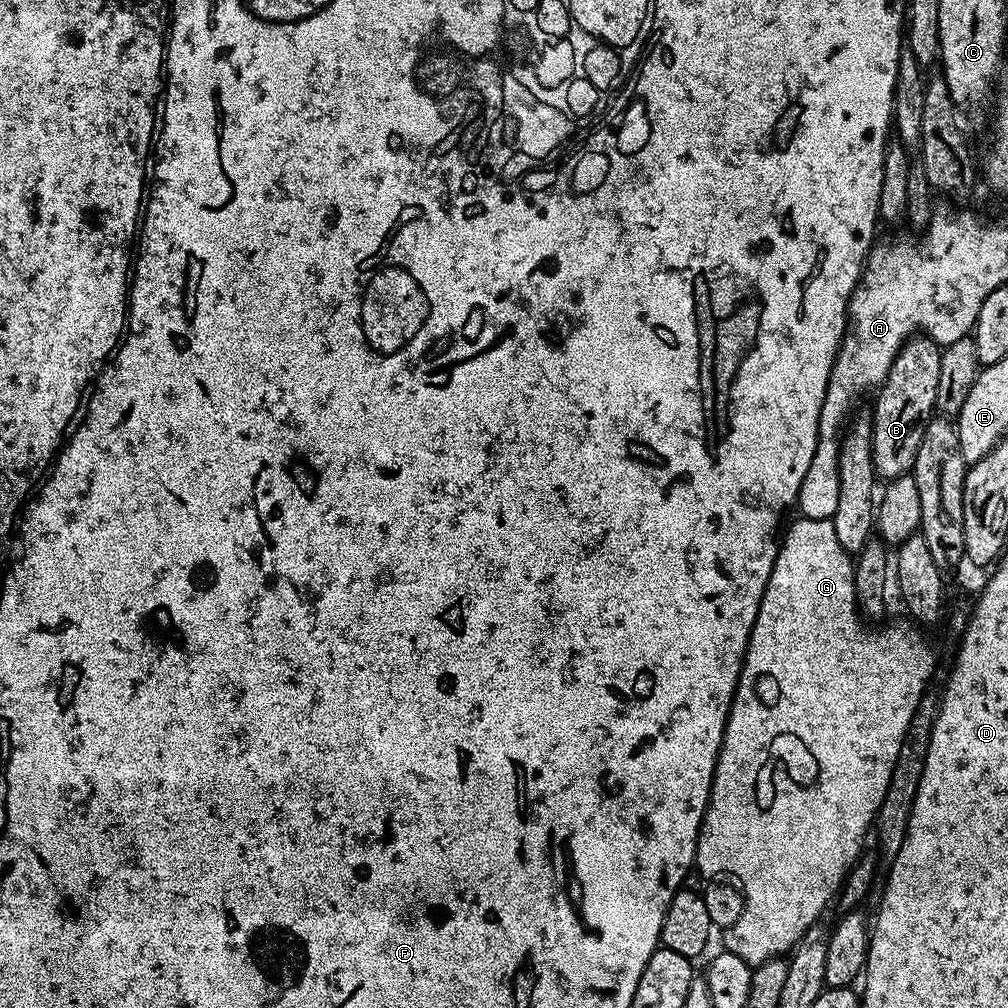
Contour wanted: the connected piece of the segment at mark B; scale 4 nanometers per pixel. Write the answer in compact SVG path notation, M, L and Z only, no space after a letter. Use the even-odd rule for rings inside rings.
M923 334L908 337L894 358L890 370L876 396L876 409L870 413L872 422L872 453L877 477L887 482L909 475L918 458L918 445L929 420L936 412L938 370L941 345Z

